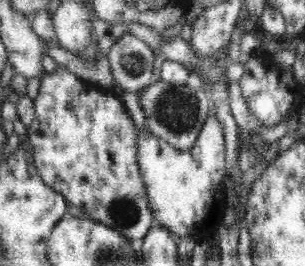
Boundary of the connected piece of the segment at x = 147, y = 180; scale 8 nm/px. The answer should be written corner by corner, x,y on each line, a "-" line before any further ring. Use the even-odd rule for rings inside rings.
211,103
206,122
189,151
176,149
160,137
155,137
145,127
139,129
137,139
137,160
157,225
167,227
175,236
192,235
195,243
217,235
217,228
222,225
219,209
226,202
223,193
217,192
221,181
227,176
225,130
214,112

